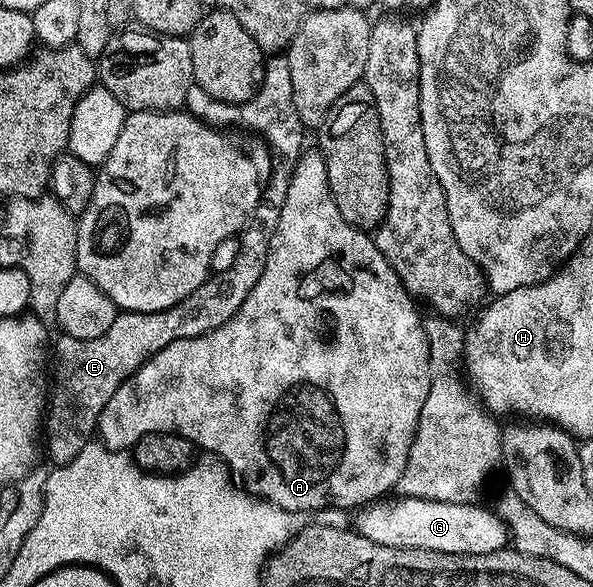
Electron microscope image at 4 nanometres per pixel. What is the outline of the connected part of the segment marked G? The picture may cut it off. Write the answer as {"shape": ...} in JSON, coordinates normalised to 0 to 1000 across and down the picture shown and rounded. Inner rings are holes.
{"shape":[[[695,845],[666,848],[666,853],[659,853],[659,848],[641,848],[604,867],[602,877],[605,877],[605,881],[602,881],[600,886],[597,881],[595,899],[597,905],[607,906],[616,917],[622,917],[622,923],[641,927],[642,930],[663,930],[664,934],[708,934],[710,937],[737,937],[739,940],[749,940],[750,944],[831,944],[838,937],[857,932],[858,908],[853,893],[848,891],[845,881],[833,871],[825,872],[818,865],[806,865],[808,862],[809,860],[801,855],[791,859],[766,859],[764,855],[712,852],[710,848],[696,848]]]}

